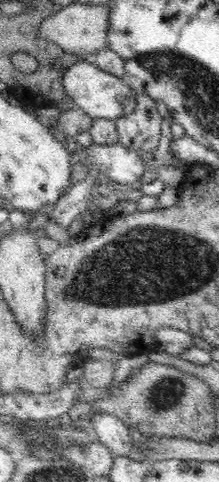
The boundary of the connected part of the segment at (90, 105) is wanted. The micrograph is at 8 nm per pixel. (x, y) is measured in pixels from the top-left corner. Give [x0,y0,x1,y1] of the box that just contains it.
[61,60,136,119]

